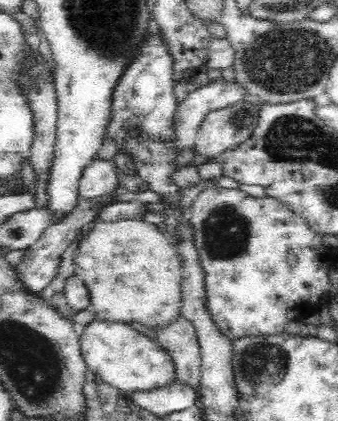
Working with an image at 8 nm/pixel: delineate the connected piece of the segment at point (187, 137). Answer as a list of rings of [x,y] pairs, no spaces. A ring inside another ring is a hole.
[[[215,79],[205,86],[191,92],[188,97],[176,105],[172,120],[172,138],[168,141],[172,149],[180,152],[192,147],[196,133],[209,111],[233,105],[243,99],[247,93],[233,81]]]

